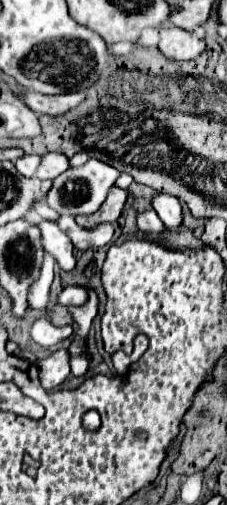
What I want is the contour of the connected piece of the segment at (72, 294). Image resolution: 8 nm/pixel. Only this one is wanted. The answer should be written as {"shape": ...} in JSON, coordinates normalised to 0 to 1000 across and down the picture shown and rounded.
{"shape":[[[295,566],[269,586],[260,586],[260,598],[278,606],[366,606],[374,598],[392,594],[392,570],[383,566]]]}

